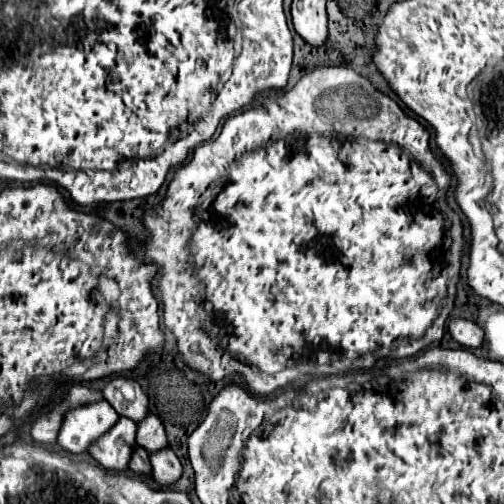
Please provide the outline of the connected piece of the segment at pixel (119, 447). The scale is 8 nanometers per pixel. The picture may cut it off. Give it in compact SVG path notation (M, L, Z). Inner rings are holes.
M119 417L117 423L107 433L103 433L101 439L93 443L93 447L89 447L89 453L105 469L127 469L131 451L135 447L135 429L137 425L129 421L129 417Z

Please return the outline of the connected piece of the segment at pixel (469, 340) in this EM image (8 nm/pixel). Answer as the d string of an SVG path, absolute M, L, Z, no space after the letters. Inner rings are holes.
M453 319L449 323L449 331L451 331L451 337L467 349L477 349L485 341L483 329L477 323L467 321L467 319Z

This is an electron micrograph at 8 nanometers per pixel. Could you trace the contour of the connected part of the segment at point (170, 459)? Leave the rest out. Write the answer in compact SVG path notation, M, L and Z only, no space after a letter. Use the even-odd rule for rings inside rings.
M165 447L157 453L149 453L149 461L151 461L153 477L157 483L169 485L181 477L181 463L177 455L171 451L171 447Z

